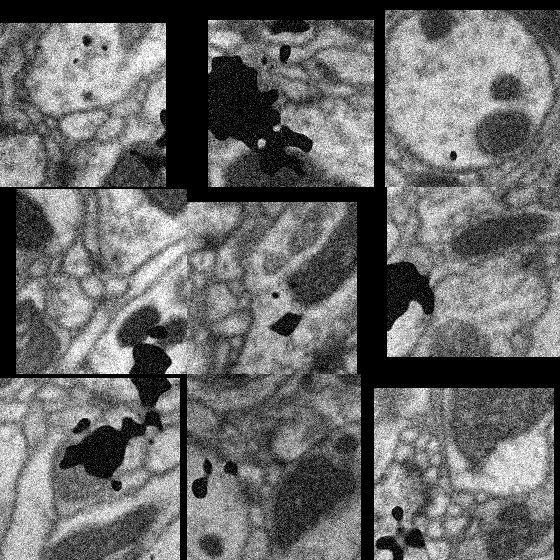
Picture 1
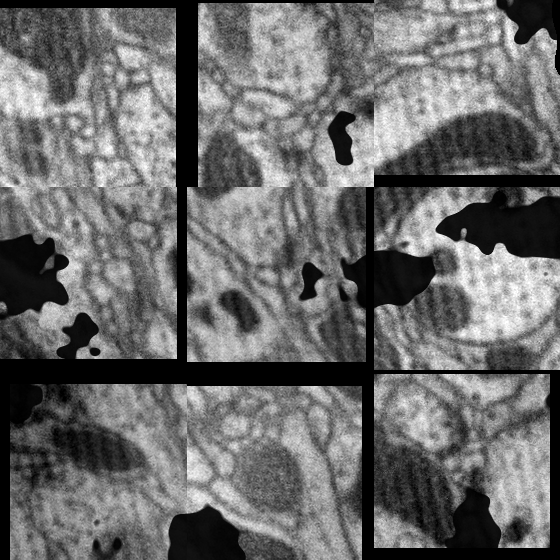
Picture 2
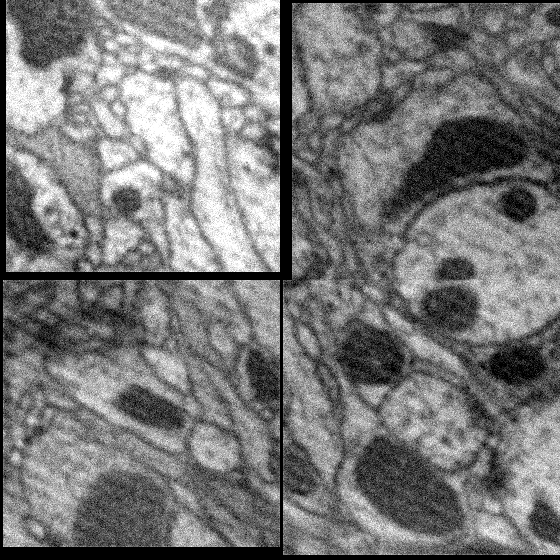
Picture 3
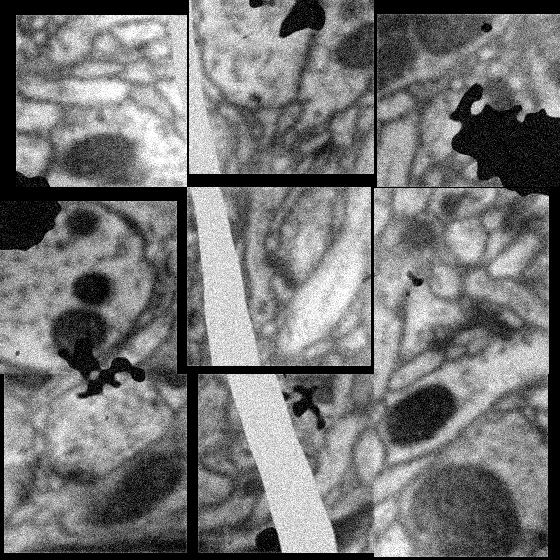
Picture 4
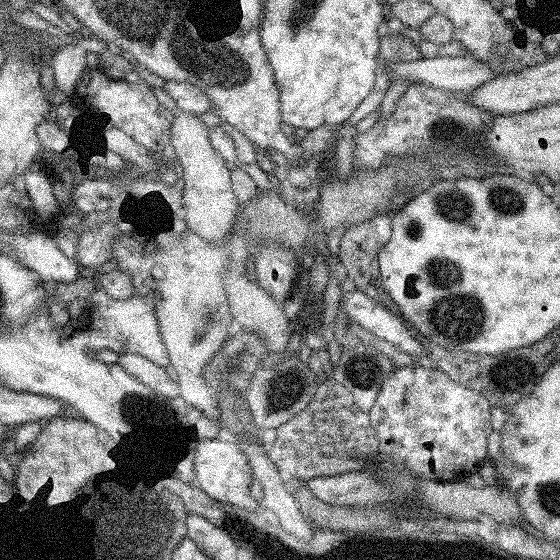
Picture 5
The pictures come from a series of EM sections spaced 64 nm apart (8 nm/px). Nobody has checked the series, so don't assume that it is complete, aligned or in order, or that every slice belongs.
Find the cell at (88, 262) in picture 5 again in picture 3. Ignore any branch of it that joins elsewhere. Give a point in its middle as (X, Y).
(121, 237)

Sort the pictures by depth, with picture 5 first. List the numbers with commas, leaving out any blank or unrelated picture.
5, 4, 3, 2, 1

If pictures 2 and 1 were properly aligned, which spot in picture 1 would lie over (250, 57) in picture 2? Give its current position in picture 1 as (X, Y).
(111, 78)

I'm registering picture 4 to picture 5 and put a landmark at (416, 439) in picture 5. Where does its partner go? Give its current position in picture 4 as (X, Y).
(121, 438)

